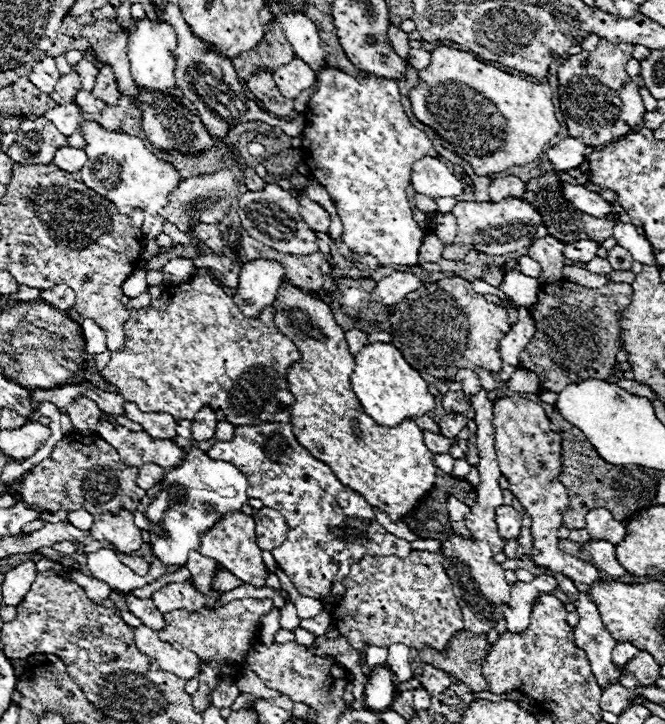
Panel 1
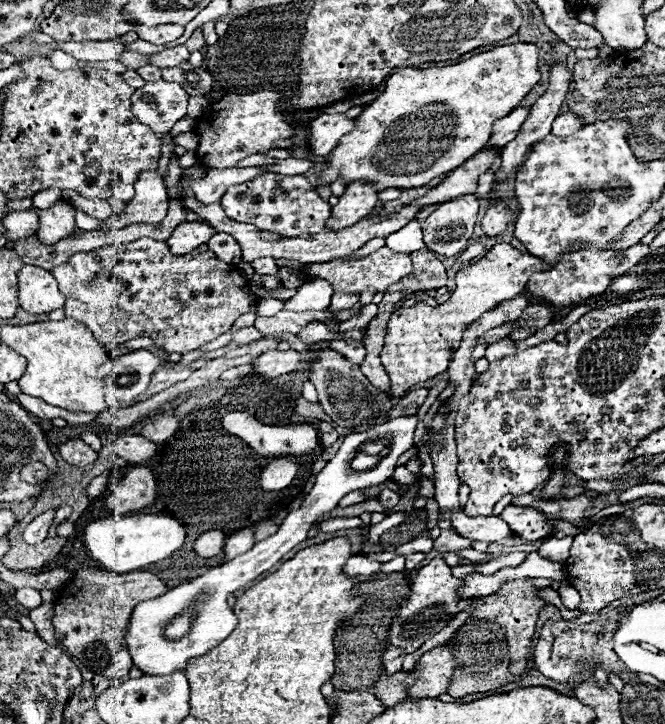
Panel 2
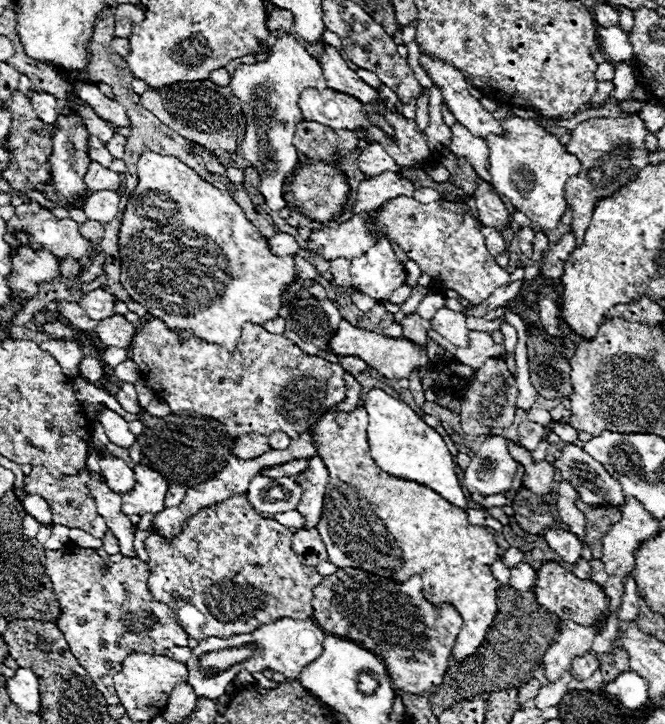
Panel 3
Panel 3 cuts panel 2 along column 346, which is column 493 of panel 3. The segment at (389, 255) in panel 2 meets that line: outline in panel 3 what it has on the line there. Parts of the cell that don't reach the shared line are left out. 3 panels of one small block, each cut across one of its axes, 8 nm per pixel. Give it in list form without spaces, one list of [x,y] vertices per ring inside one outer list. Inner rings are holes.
[[[398,196],[396,200],[386,202],[378,214],[378,222],[372,222],[372,230],[396,242],[422,272],[440,280],[444,288],[456,290],[470,304],[480,304],[498,286],[510,282],[510,274],[494,262],[494,256],[486,250],[484,236],[476,228],[472,212],[462,202],[438,200],[420,204],[414,198]]]

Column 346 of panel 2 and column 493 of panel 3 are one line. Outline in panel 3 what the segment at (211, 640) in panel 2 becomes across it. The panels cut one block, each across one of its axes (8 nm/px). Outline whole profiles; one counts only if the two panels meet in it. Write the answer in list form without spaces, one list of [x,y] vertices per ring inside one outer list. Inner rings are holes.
[[[490,436],[470,458],[464,470],[464,488],[470,494],[500,494],[512,486],[518,462],[508,452],[504,436]]]

